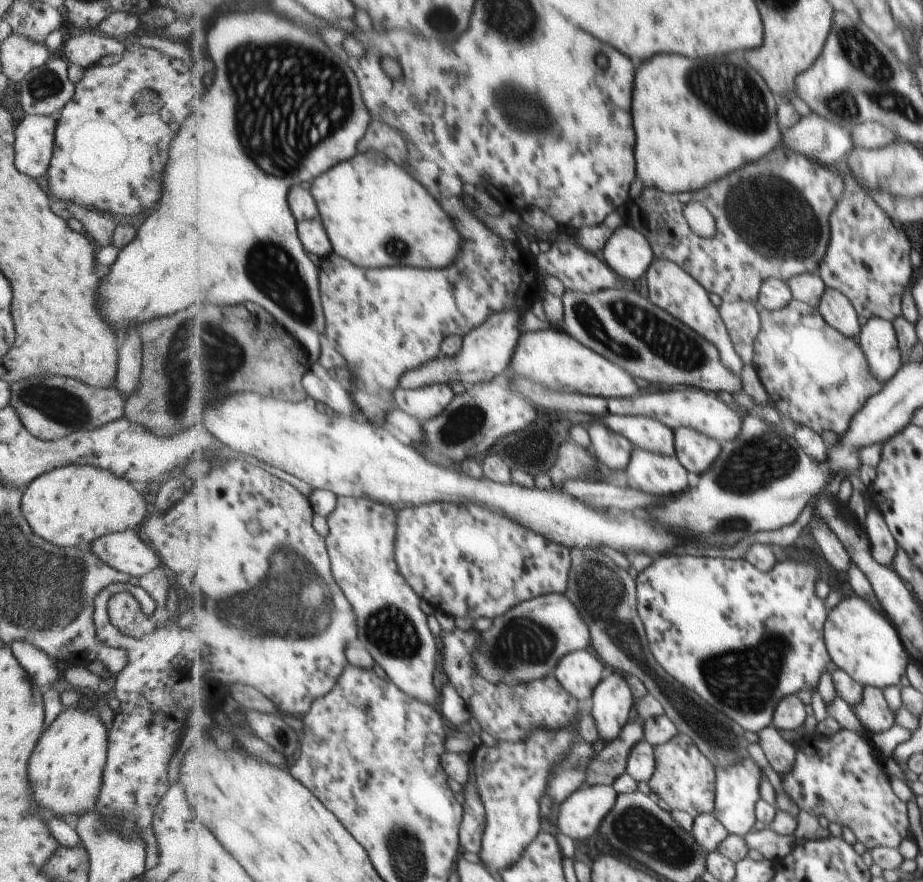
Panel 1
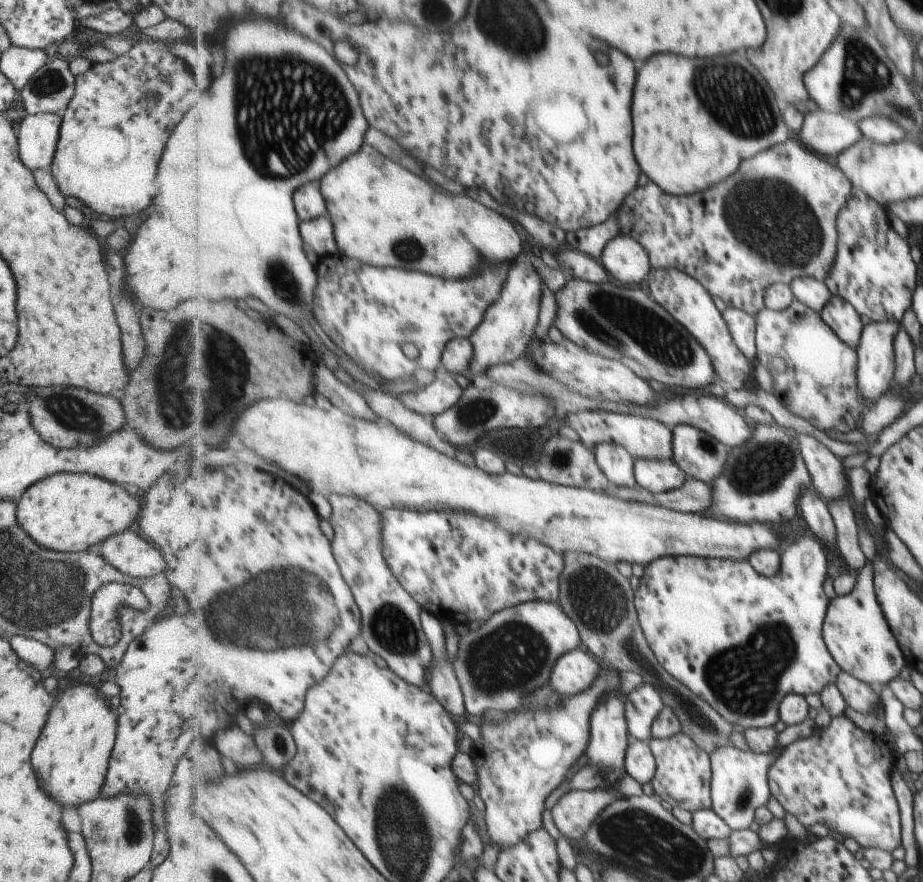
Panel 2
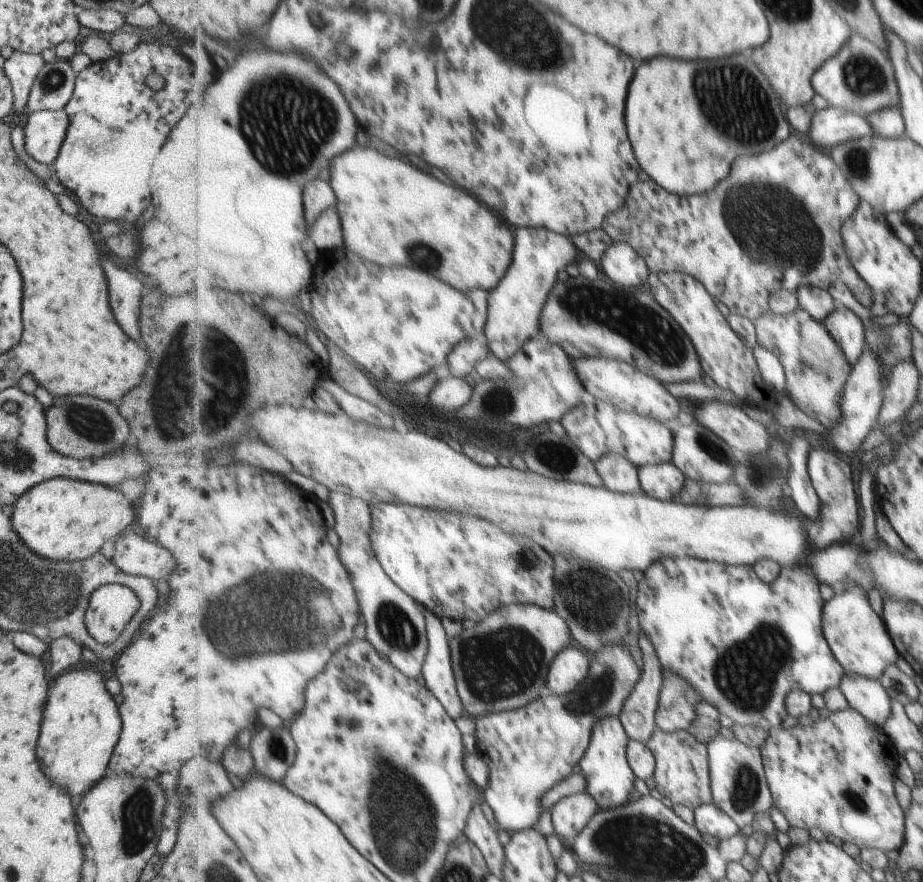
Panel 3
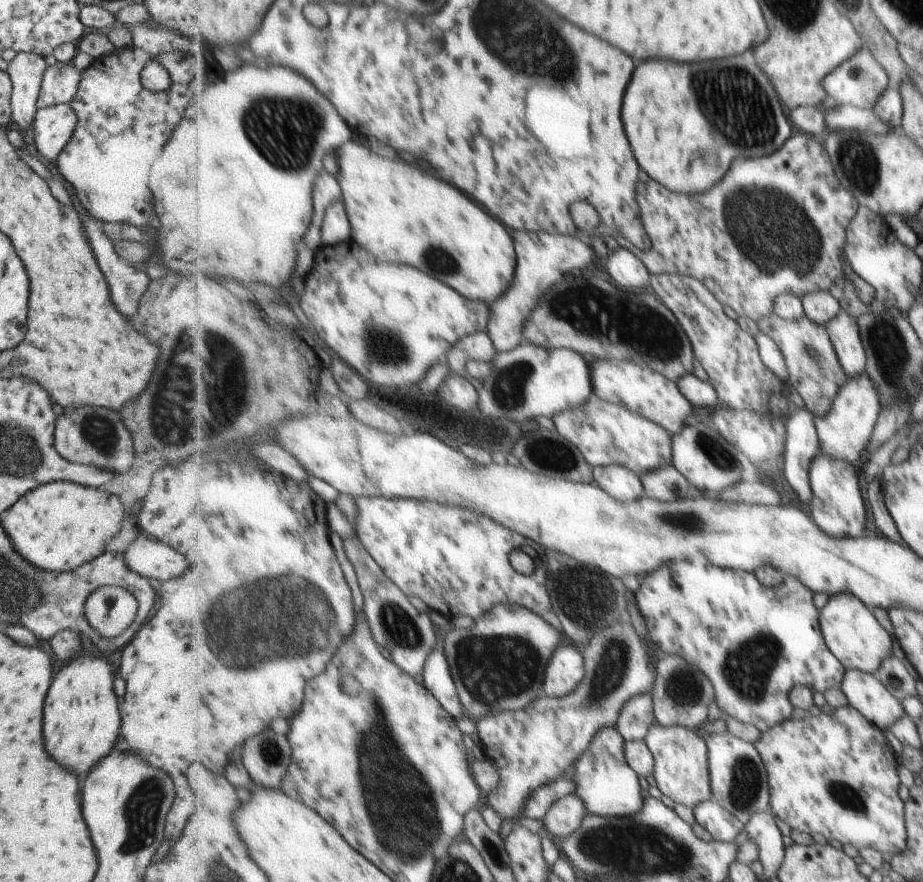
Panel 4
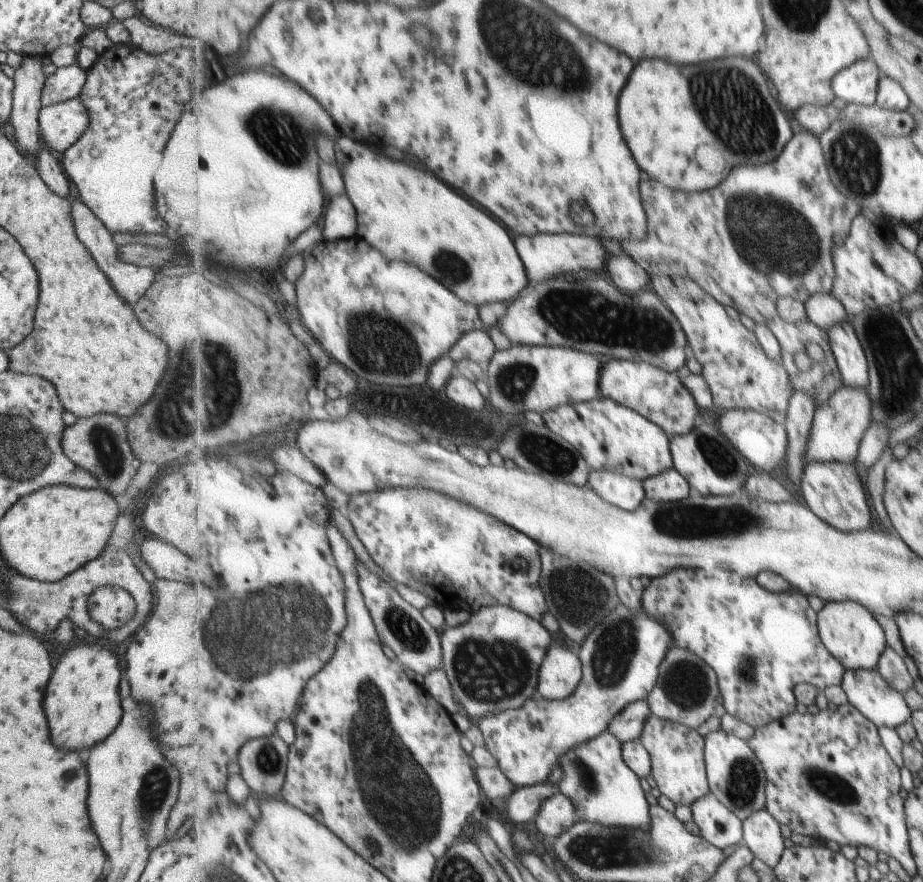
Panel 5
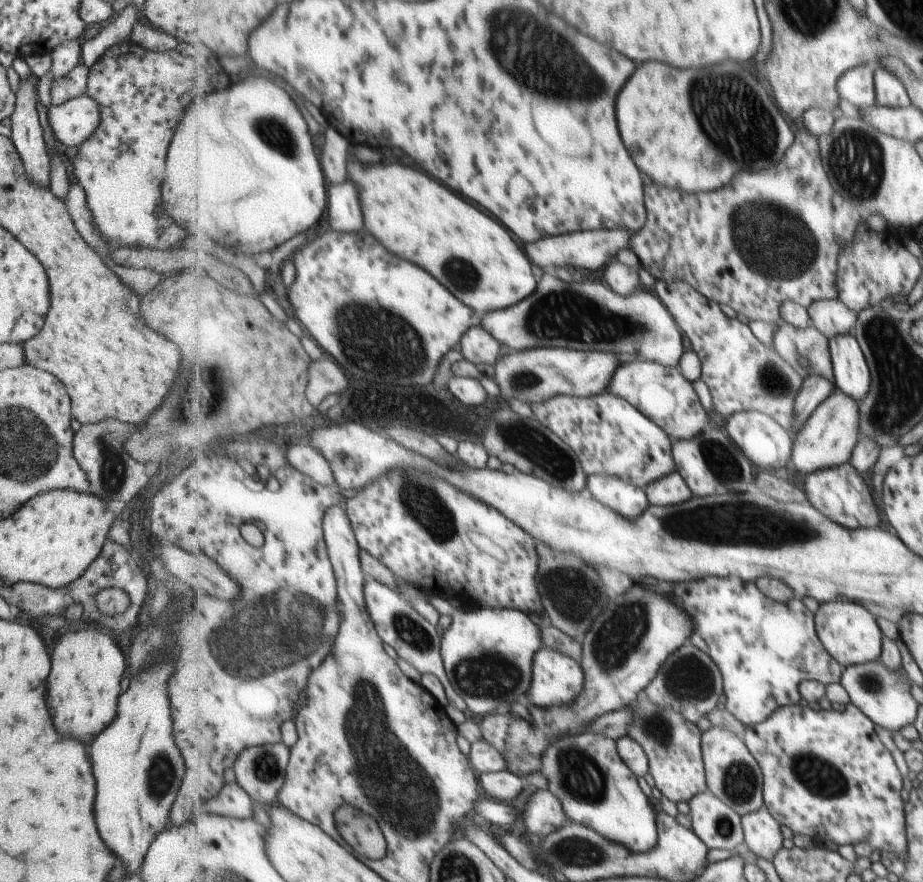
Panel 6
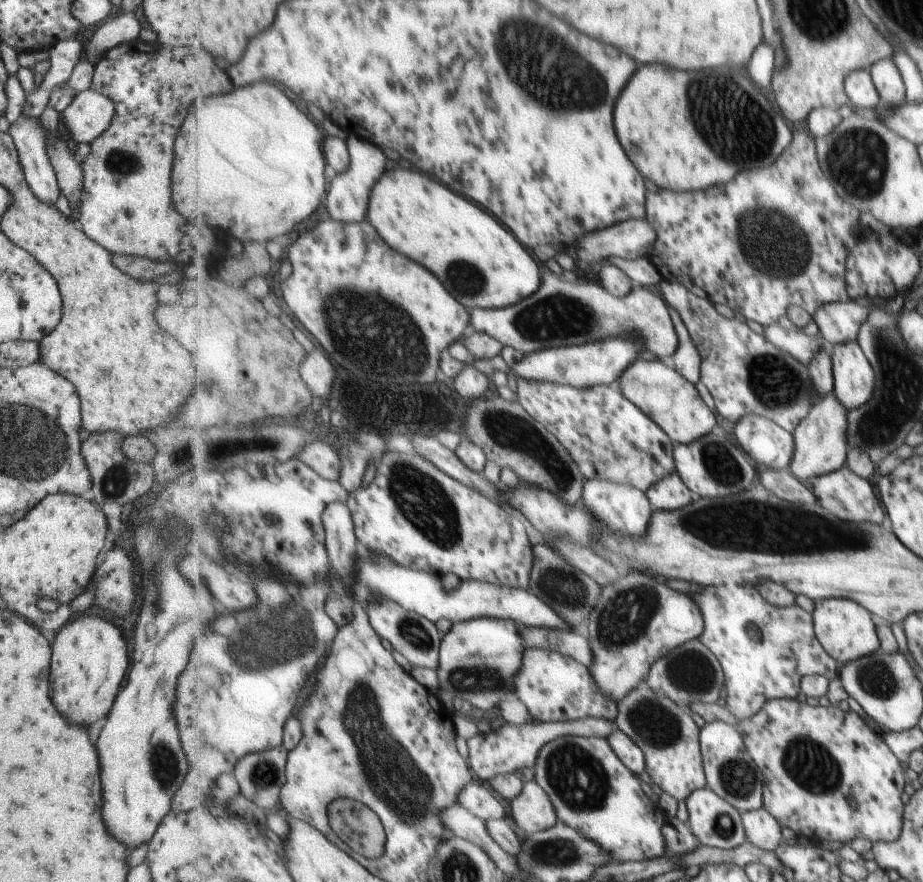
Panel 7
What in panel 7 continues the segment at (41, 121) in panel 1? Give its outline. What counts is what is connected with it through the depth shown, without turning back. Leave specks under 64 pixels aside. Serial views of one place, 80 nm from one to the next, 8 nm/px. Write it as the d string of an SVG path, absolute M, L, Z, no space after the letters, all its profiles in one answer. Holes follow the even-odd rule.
M89 88L72 97L71 102L58 114L58 121L65 126L73 144L89 144L105 130L113 116L111 101Z

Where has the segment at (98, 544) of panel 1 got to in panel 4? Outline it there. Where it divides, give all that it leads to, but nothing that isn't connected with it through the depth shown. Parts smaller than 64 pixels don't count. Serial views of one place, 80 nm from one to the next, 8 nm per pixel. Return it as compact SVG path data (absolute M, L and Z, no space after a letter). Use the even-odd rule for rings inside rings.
M142 532L128 543L120 555L130 571L161 582L183 574L188 566L178 552Z

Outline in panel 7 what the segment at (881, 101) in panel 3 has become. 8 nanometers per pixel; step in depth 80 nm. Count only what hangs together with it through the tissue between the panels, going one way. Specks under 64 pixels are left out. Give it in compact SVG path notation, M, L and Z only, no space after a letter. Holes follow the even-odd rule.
M868 69L849 73L845 77L844 87L851 104L859 108L874 108L880 103L876 87L872 83L872 75Z

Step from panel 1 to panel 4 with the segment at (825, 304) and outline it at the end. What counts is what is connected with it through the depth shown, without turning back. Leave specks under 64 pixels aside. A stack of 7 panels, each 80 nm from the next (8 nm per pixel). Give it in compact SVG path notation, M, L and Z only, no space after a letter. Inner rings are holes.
M842 308L841 312L826 324L826 327L848 377L859 377L867 368L867 354L860 338L857 317Z

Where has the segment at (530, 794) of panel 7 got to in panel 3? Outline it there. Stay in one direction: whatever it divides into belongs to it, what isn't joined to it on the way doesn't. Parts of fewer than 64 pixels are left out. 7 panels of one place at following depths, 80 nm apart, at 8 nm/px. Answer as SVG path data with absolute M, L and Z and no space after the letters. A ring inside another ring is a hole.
M587 791L563 797L551 808L555 833L559 837L563 836L568 844L573 842L600 810L596 798Z

